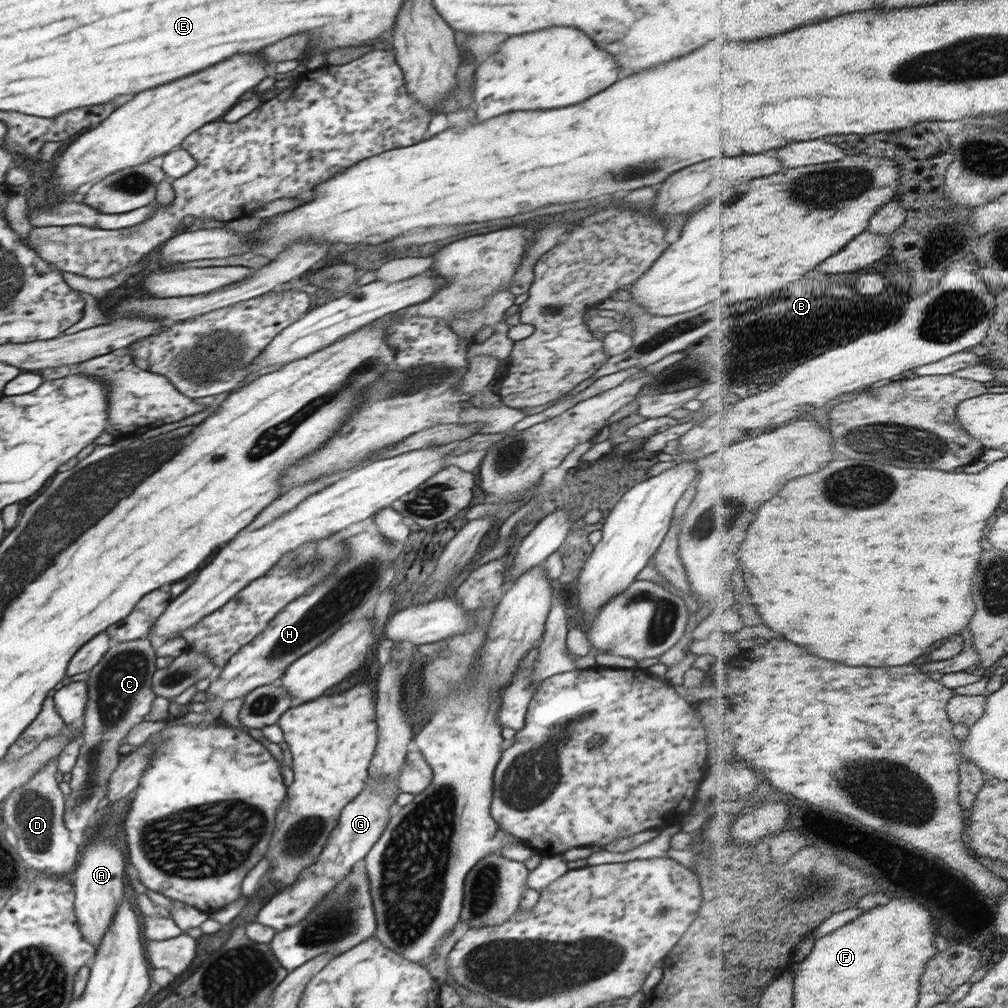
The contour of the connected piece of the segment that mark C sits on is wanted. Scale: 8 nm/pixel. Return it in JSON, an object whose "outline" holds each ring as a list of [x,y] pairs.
{"outline":[[[148,638],[112,642],[108,652],[89,670],[88,702],[82,724],[83,744],[77,762],[70,772],[71,793],[65,796],[64,824],[70,832],[85,832],[94,813],[107,796],[110,775],[121,762],[122,740],[136,724],[144,722],[157,696],[152,690],[157,656]]]}

